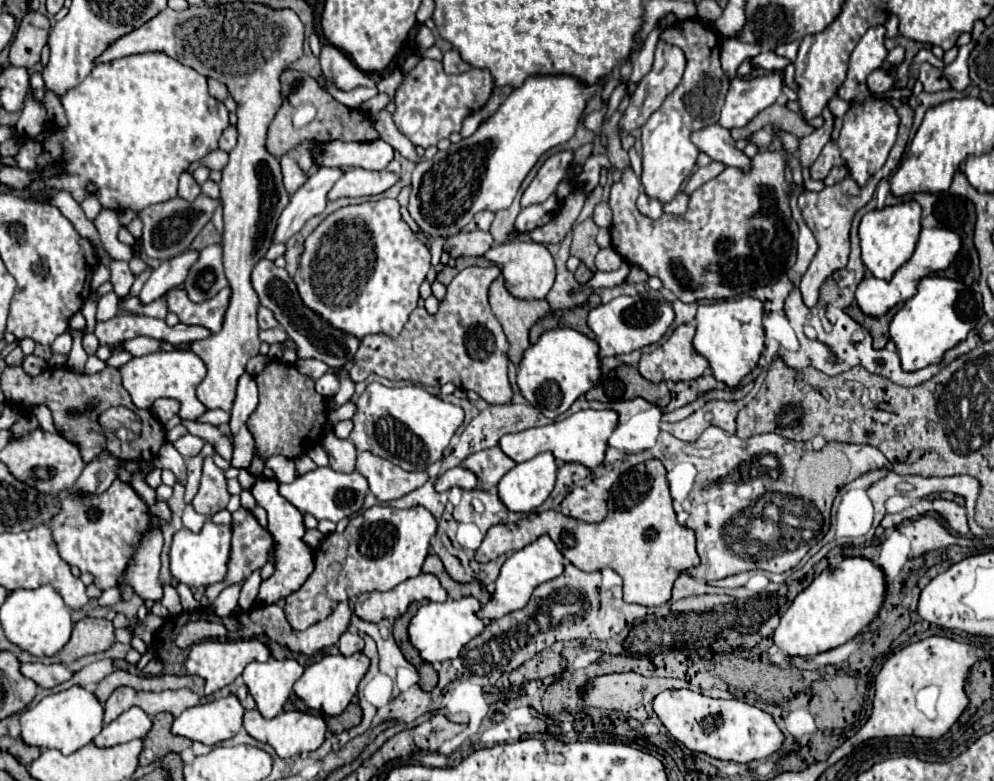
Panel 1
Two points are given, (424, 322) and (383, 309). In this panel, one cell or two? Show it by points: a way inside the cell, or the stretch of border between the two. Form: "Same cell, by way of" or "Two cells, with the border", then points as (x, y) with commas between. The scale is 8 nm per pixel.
Two cells, with the border (360, 340), (367, 335), (375, 333), (386, 333), (389, 337), (398, 337), (399, 333), (403, 330), (404, 324), (407, 324), (410, 314), (418, 307)

